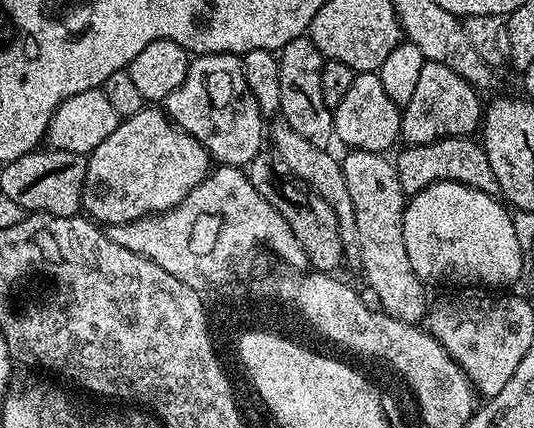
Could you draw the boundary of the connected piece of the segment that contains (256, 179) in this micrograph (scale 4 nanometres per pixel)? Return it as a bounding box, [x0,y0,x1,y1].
[248,155,344,274]

